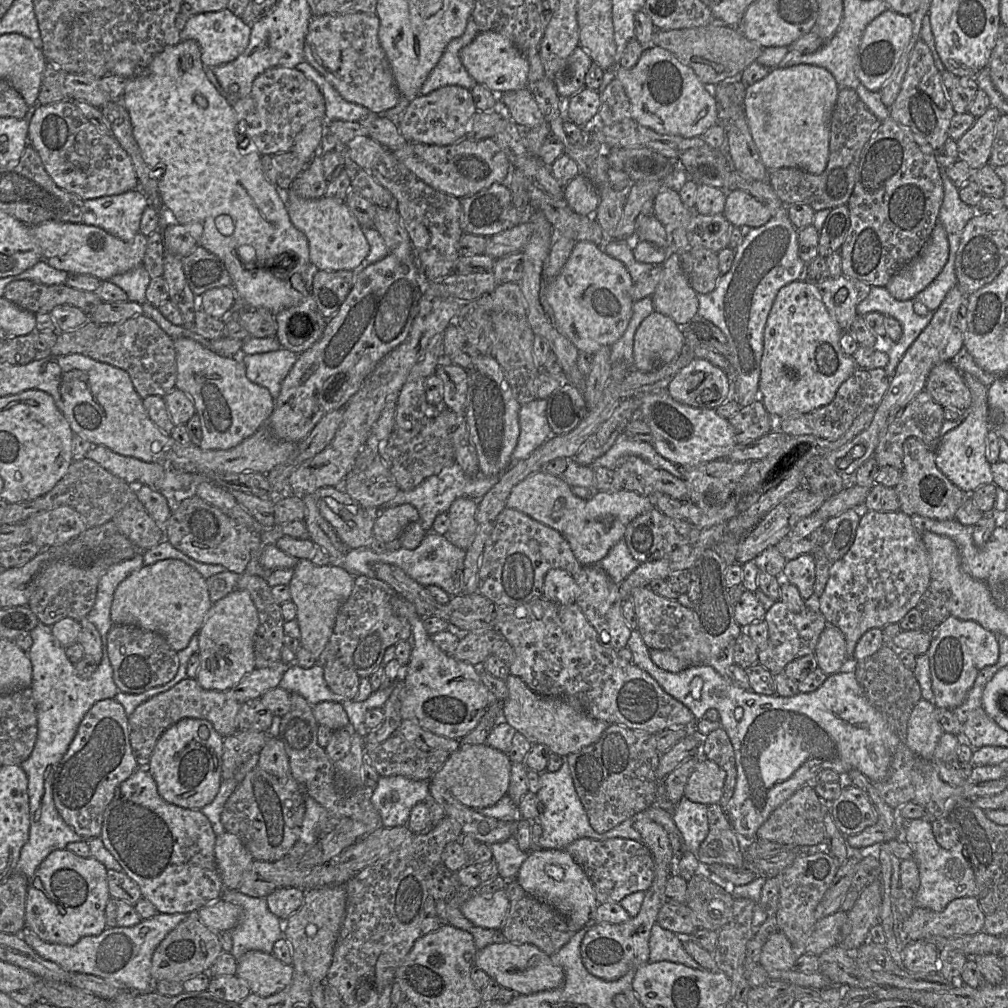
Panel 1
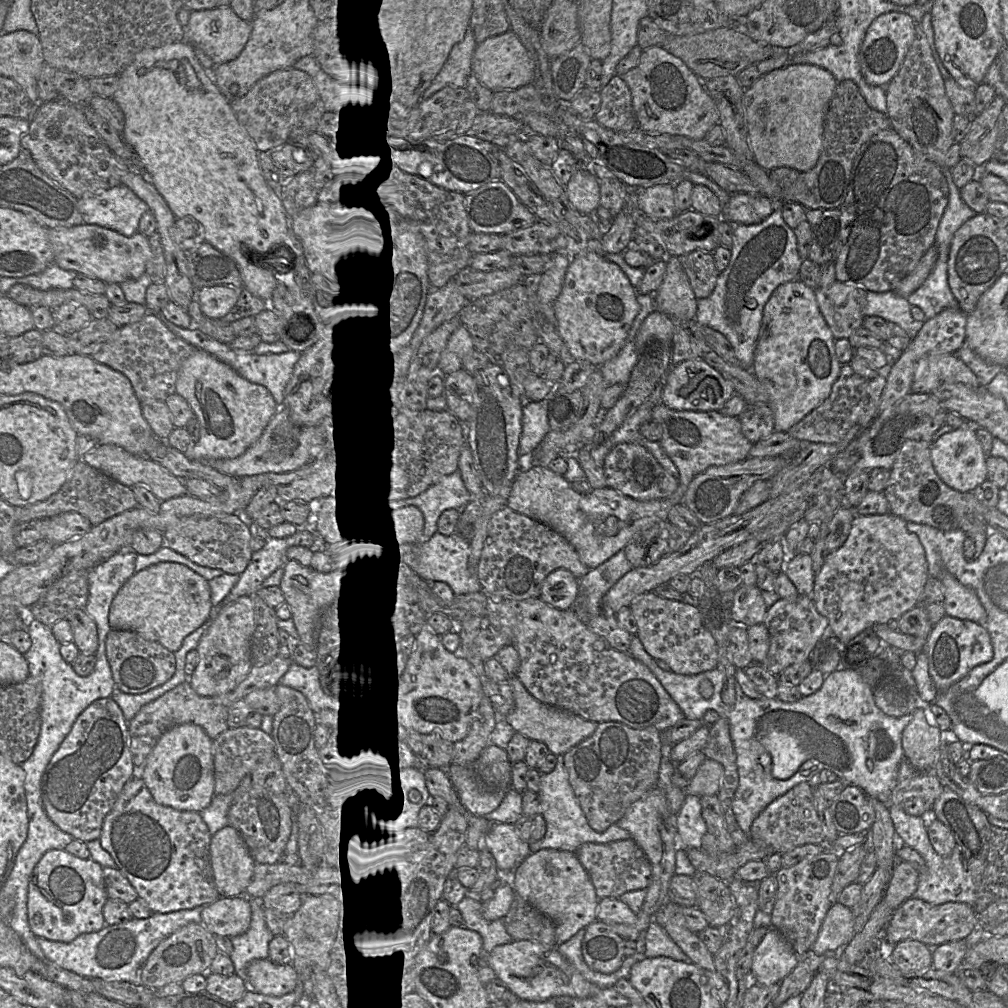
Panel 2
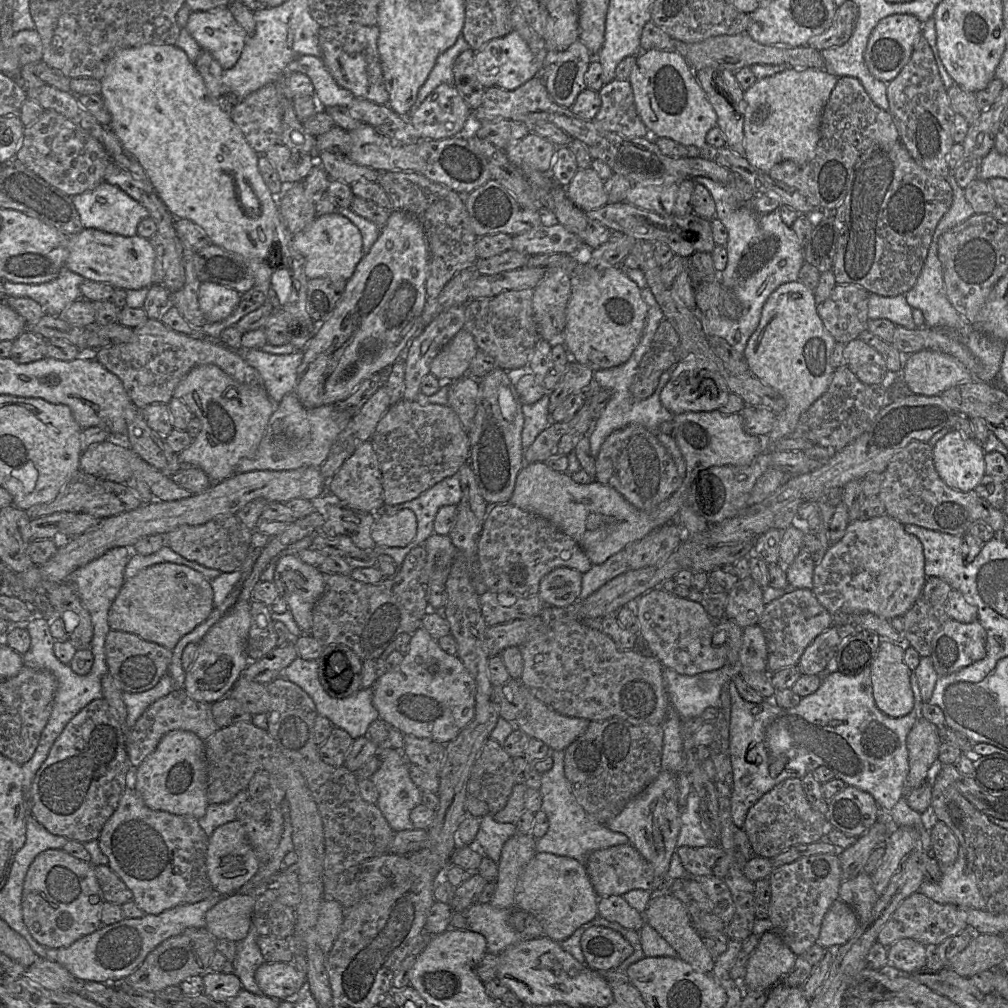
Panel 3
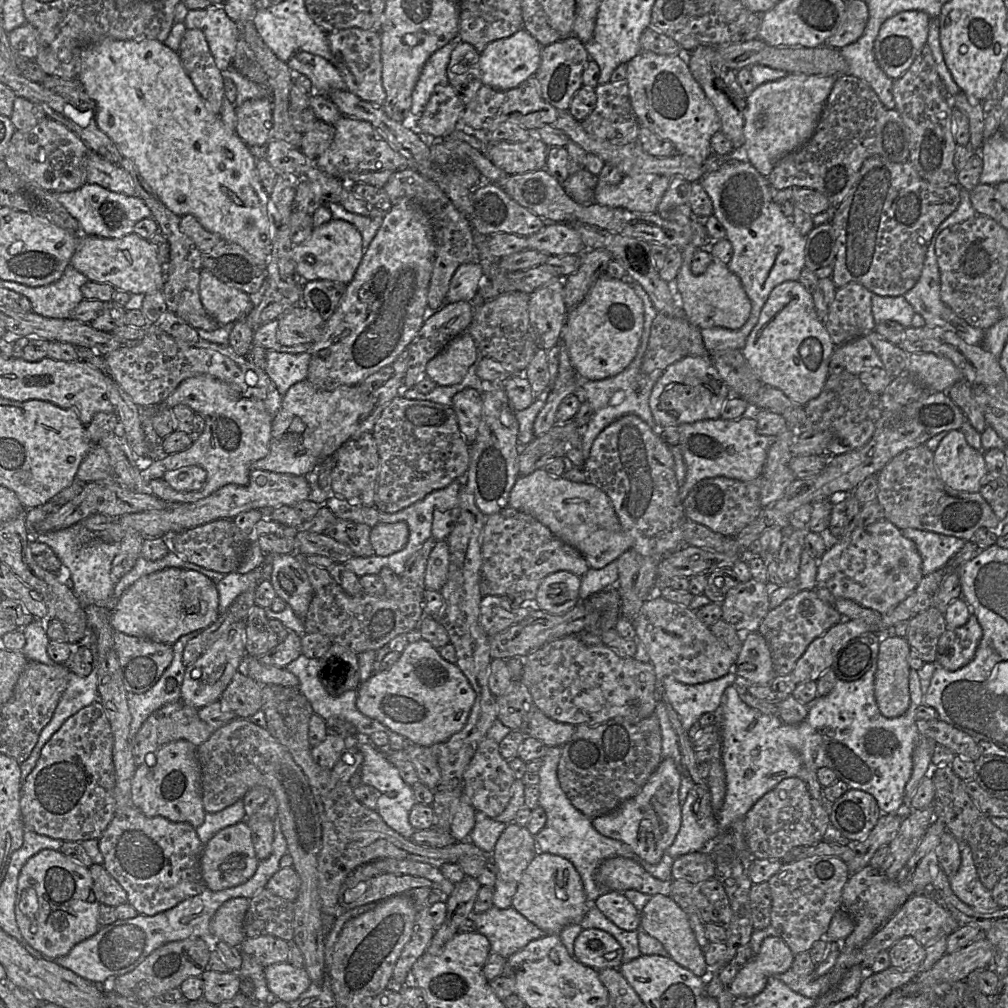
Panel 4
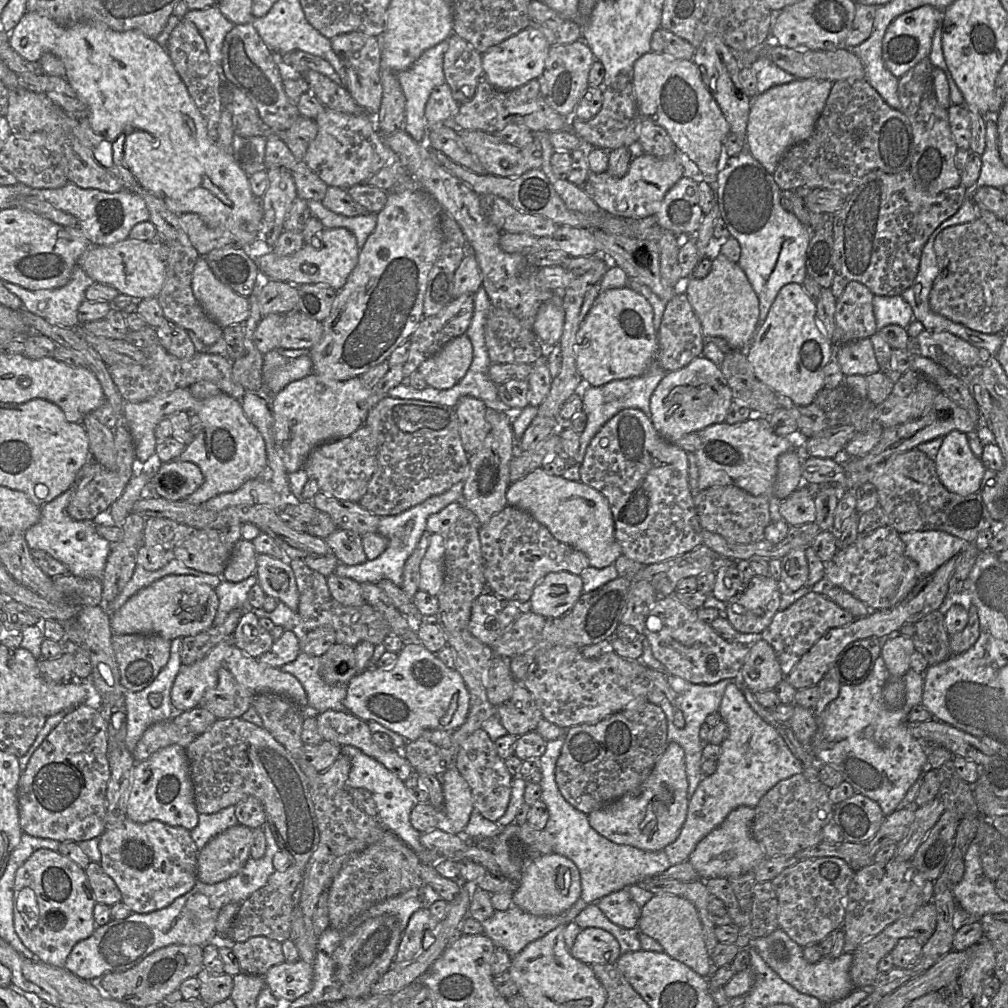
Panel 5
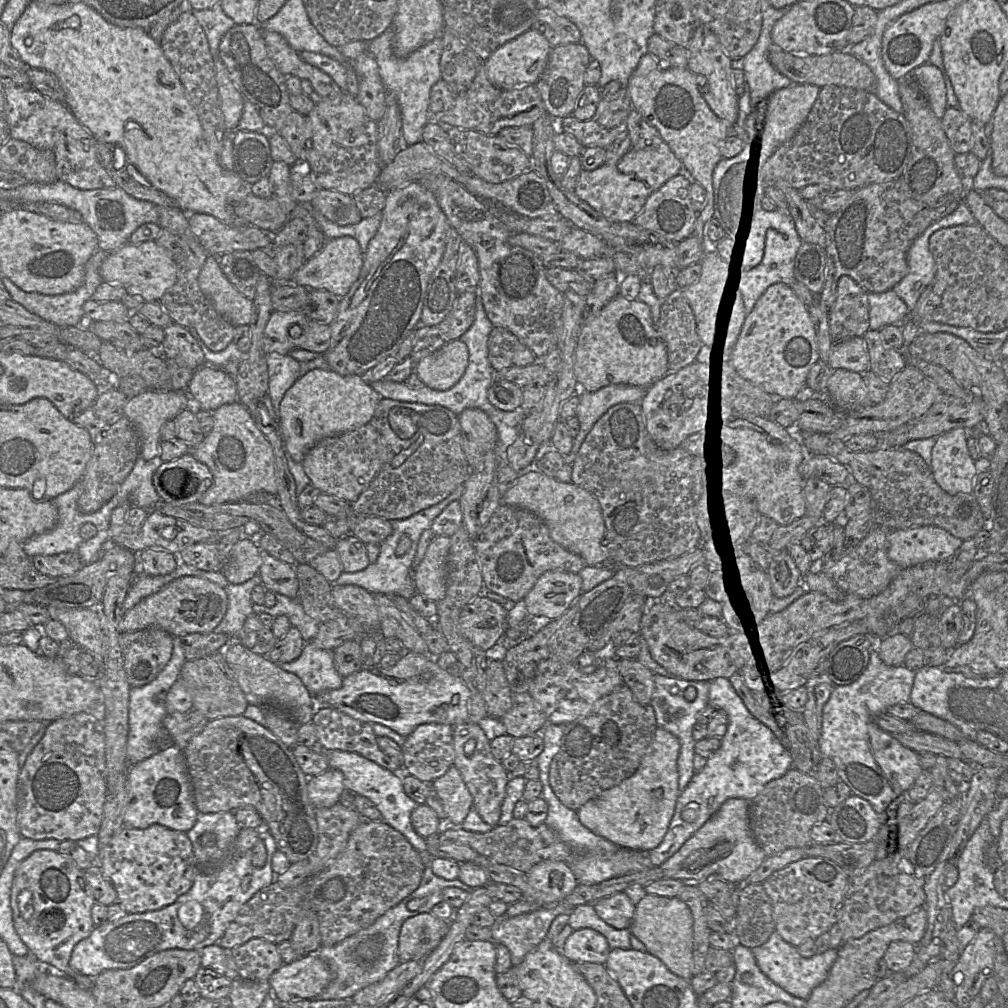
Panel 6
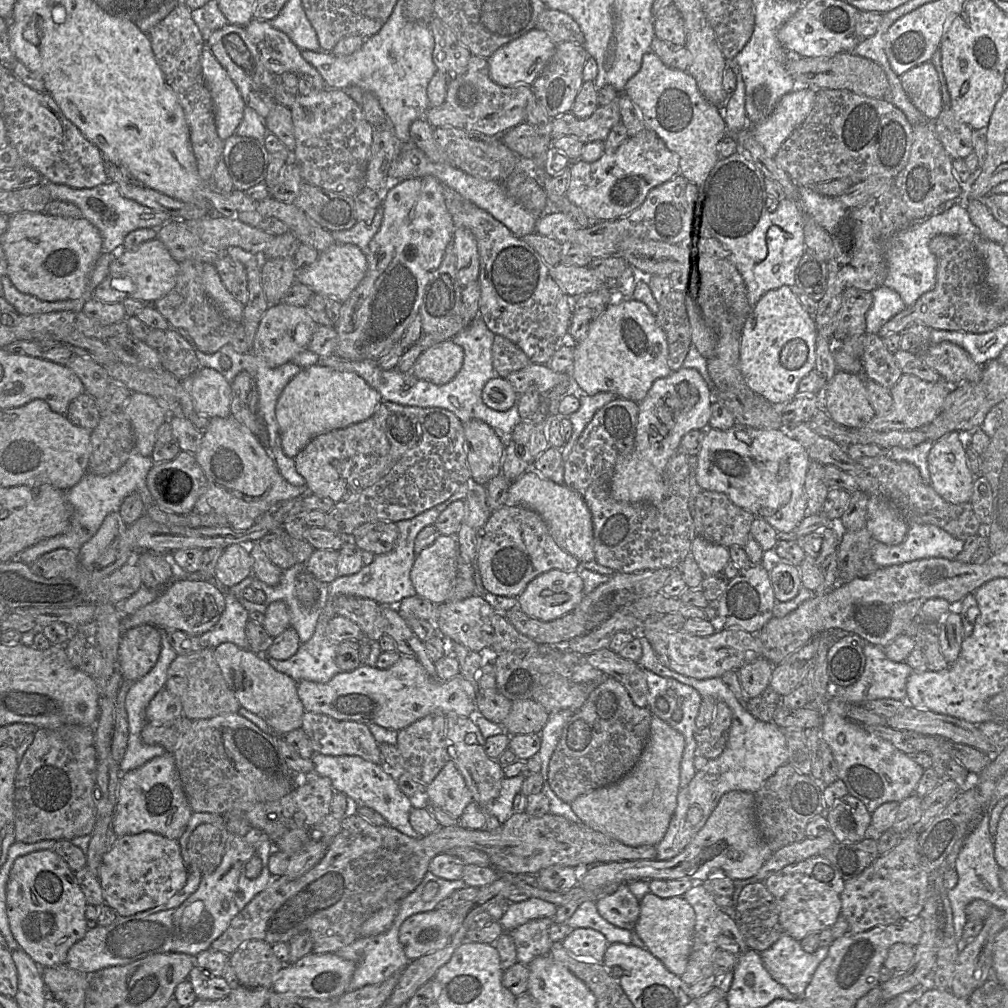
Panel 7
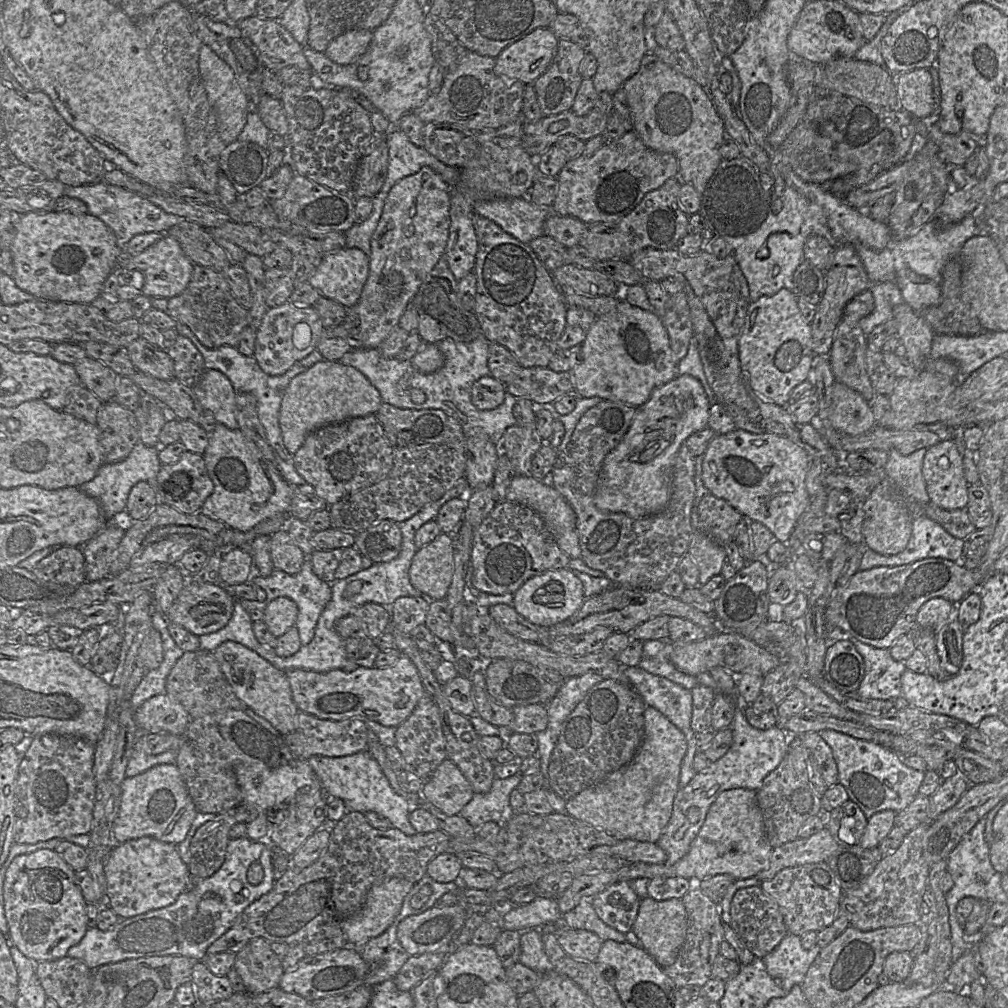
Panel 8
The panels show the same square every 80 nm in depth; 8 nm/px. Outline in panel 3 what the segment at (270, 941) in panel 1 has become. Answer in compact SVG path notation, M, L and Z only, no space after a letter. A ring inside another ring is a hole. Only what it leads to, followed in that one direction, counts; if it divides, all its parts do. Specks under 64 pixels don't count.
M251 925L247 936L236 942L236 956L232 964L233 973L240 979L242 988L261 996L263 993L254 978L257 968L265 962L257 944L259 936L256 929Z

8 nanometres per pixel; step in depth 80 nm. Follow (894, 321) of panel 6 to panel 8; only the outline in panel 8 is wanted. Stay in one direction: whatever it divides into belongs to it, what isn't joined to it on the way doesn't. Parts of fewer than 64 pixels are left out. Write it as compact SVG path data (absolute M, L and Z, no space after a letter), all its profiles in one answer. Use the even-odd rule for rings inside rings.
M892 281L872 283L870 291L874 298L874 309L859 321L859 326L866 336L876 326L893 318L894 308L904 302L899 287Z

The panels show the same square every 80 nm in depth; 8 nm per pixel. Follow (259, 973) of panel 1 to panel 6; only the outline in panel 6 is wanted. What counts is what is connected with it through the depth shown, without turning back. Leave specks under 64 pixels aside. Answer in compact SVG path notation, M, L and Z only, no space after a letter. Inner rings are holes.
M314 954L284 964L268 979L271 992L281 1002L315 999L332 979L328 965Z

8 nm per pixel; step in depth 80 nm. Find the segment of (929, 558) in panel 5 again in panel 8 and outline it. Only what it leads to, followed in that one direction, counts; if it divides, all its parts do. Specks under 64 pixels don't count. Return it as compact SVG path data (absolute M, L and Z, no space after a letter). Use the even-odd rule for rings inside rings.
M917 516L912 522L912 533L906 548L896 555L882 555L866 547L861 559L859 571L880 566L900 566L911 564L925 558L943 558L951 561L961 559L964 540L950 535L939 523L926 516Z

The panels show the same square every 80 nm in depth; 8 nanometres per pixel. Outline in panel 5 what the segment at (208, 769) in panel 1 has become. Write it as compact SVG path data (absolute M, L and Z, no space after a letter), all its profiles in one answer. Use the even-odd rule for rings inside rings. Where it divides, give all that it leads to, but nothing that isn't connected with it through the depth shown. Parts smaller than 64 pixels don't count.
M172 744L154 752L149 758L136 762L127 799L127 818L146 823L159 820L170 826L181 826L191 831L198 823L198 812L193 799L193 786L185 748Z

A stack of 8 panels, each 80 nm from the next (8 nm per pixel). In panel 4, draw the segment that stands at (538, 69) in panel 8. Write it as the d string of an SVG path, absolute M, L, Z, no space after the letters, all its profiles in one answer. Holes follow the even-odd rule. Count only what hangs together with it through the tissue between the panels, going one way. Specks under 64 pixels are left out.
M521 28L507 38L490 42L479 58L482 83L497 90L518 87L537 73L542 60L542 49L540 43L525 28Z

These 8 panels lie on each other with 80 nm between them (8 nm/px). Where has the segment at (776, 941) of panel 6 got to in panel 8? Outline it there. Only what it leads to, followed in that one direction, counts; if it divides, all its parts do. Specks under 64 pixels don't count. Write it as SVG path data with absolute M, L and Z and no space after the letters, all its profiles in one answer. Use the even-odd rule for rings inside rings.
M787 934L762 960L767 973L789 992L794 985L803 984L821 949L817 943L810 949L804 949L800 936Z

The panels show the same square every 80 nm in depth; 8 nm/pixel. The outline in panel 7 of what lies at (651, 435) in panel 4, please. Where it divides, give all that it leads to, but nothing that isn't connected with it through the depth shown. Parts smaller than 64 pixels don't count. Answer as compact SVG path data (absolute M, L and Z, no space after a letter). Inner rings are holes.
M617 398L609 402L595 413L568 458L563 462L564 485L582 496L592 514L594 561L613 569L616 573L637 573L676 567L684 558L690 556L692 542L697 536L693 516L689 509L689 455L681 447L674 452L664 469L664 497L660 504L618 502L611 496L616 462L620 456L630 454L635 447L638 412L638 404L631 400Z

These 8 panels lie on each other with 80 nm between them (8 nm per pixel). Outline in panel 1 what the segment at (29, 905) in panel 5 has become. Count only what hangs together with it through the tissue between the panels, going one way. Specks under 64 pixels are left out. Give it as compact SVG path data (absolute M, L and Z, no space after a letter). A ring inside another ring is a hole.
M66 848L54 850L29 880L25 927L46 942L71 946L82 937L97 936L106 929L105 908L109 899L107 869L101 862L92 856L81 857Z

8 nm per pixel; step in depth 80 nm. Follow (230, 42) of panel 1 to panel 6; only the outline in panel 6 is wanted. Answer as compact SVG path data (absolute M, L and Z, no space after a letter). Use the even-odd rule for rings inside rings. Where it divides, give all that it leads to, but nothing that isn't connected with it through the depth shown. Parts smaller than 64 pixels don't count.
M219 3L208 9L191 10L190 13L204 32L211 60L219 62L217 54L219 38L225 30L235 25L235 23L224 14Z

